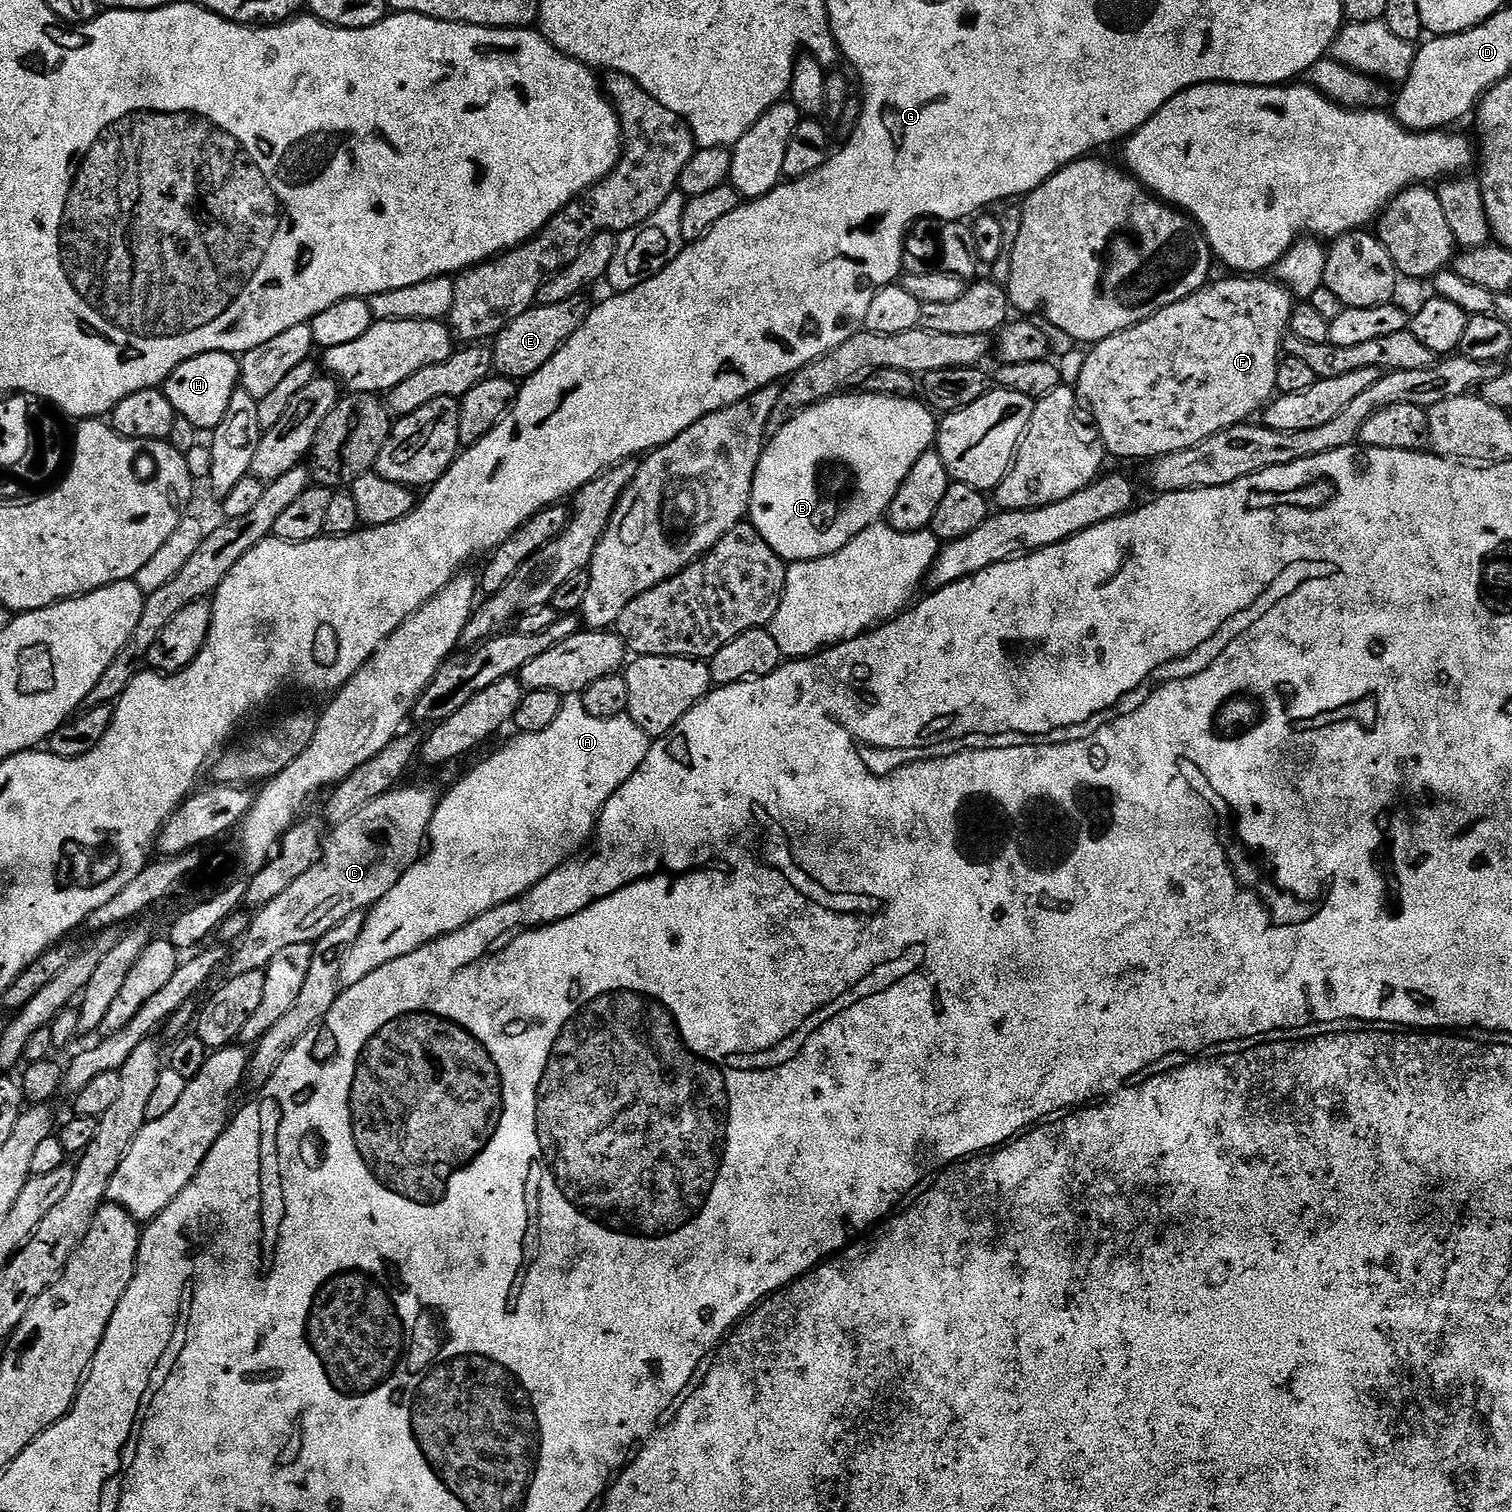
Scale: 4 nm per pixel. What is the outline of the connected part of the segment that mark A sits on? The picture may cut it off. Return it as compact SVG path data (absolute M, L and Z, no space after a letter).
M576 694L564 697L562 710L558 710L558 718L554 718L554 722L550 722L550 726L546 726L546 730L526 732L515 738L517 740L512 740L505 748L498 749L489 760L482 761L469 776L462 777L448 793L444 792L439 797L439 804L433 814L433 820L429 824L426 851L422 858L414 862L398 878L397 884L385 897L367 909L358 940L354 942L354 946L350 946L346 958L342 958L342 966L340 967L341 989L358 986L358 982L362 982L362 978L366 978L366 974L374 974L374 970L386 966L386 962L394 962L394 958L402 958L406 954L412 954L423 944L428 944L431 940L438 939L439 936L448 936L451 932L457 932L474 918L478 918L506 902L518 899L523 892L528 892L538 882L542 882L542 878L546 878L546 874L553 872L559 864L572 859L593 839L596 821L604 809L604 803L636 773L638 766L642 766L650 747L650 737L629 716L625 714L614 718L594 718L590 714L586 714L583 699Z

